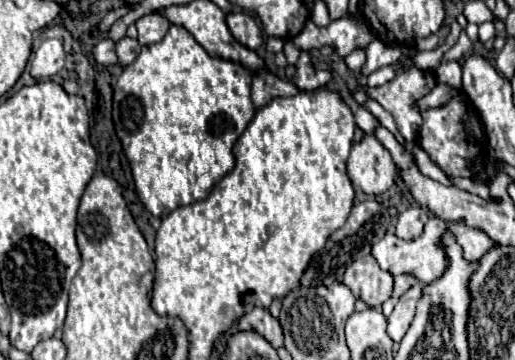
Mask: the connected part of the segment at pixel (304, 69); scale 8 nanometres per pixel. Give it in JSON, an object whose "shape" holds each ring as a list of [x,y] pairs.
{"shape":[[[301,52],[299,62],[297,62],[297,74],[295,74],[293,82],[301,90],[315,90],[315,88],[325,86],[327,82],[331,82],[331,72],[327,72],[327,70],[315,70],[311,66],[309,54]]]}

